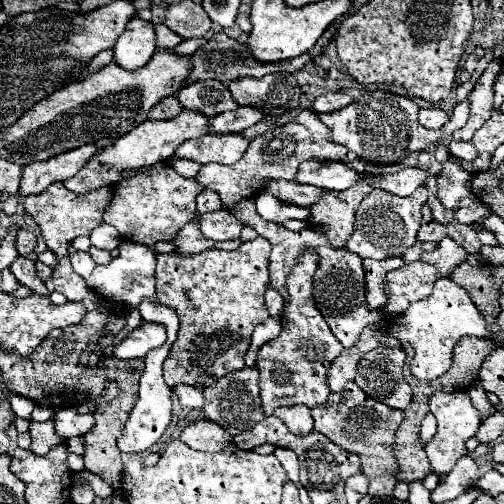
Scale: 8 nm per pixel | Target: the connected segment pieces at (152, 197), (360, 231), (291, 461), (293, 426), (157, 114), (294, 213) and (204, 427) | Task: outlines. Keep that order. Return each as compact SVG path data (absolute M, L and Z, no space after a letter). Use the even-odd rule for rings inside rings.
M155 164L141 170L127 170L115 184L111 206L103 222L115 226L125 240L151 246L157 240L173 240L175 232L197 216L195 198L203 186L193 178L183 178L169 164Z
M381 188L373 190L359 206L355 216L355 232L347 240L347 250L355 252L361 258L393 258L401 256L407 248L417 242L417 230L421 226L421 208L427 202L427 188L417 188L415 194L401 198Z
M275 448L273 454L281 462L281 466L287 470L289 480L301 488L301 484L299 484L299 462L297 462L297 456L291 450L287 450L287 448Z
M303 406L279 408L273 414L297 436L307 436L313 430L313 416L309 408L303 408Z
M169 96L169 98L163 98L161 102L157 102L151 112L149 112L149 118L151 120L171 120L177 116L177 98L175 96Z
M261 192L257 198L257 212L261 214L261 218L265 218L267 222L277 222L283 224L285 220L291 218L299 218L299 220L309 220L309 208L301 208L301 206L289 206L283 204L279 198L275 198L273 194L265 194Z
M199 420L195 424L189 424L181 432L181 440L193 448L203 452L219 452L233 444L233 438L229 432L225 432L221 426L213 424L211 420Z

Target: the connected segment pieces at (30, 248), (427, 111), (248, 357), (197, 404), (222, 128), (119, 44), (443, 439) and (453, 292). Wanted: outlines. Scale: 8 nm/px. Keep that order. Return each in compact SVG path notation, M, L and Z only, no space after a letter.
M21 228L17 232L17 250L19 250L19 254L21 256L33 256L35 246L37 246L35 234L31 230L27 230L27 228Z
M421 108L419 110L419 124L431 130L437 130L449 122L449 114L439 108Z
M267 318L263 324L259 324L259 326L255 328L255 332L253 332L249 350L247 350L247 354L245 354L245 364L247 364L247 366L253 366L259 348L261 348L265 342L277 338L279 332L281 332L281 322L279 322L277 318Z
M177 384L173 386L173 392L177 394L181 408L201 408L203 406L203 394L195 386Z
M239 106L235 112L223 112L223 116L215 116L215 124L209 124L209 134L235 134L243 132L249 126L255 126L263 114L257 108Z
M133 18L127 24L129 28L115 42L115 64L125 70L143 68L155 54L155 32L153 24L141 18Z
M459 390L459 392L435 392L431 398L429 398L429 408L433 412L433 416L437 418L437 432L435 436L423 446L427 458L429 458L429 464L433 466L433 472L437 476L445 476L453 466L455 466L455 460L459 460L459 456L467 454L467 448L465 448L465 442L475 436L477 428L481 426L481 418L479 418L479 412L473 408L467 392Z
M441 278L435 282L431 296L411 304L411 308L407 308L403 314L381 320L381 326L375 324L375 328L373 326L365 328L363 336L359 338L359 344L355 344L355 348L343 350L341 356L335 358L335 364L331 364L331 372L329 372L331 392L343 392L345 384L355 380L359 360L365 356L365 352L369 352L377 346L387 346L389 350L411 346L415 350L415 354L423 356L421 358L423 360L423 380L433 380L447 372L447 368L451 366L455 342L467 334L491 338L491 332L487 330L487 324L481 318L475 304L471 302L469 294L461 286L453 284L453 280Z

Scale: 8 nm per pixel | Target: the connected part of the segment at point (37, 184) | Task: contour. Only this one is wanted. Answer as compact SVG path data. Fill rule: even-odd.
M87 144L81 148L75 148L71 152L53 156L47 162L35 162L23 168L23 178L21 178L21 196L29 196L35 192L45 192L49 184L53 182L63 182L67 178L73 178L83 164L91 160L101 150L99 144Z

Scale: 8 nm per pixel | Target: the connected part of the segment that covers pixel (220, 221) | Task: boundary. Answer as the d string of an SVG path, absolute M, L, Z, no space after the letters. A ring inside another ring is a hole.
M219 210L219 212L211 212L211 214L203 214L201 230L209 240L223 242L223 240L239 238L243 226L239 224L239 220L235 220L235 216L231 216L231 212Z

